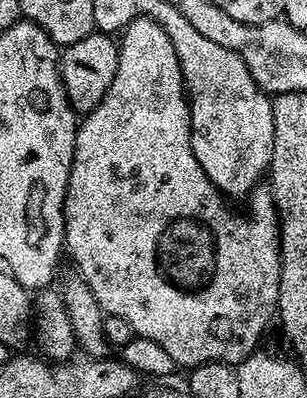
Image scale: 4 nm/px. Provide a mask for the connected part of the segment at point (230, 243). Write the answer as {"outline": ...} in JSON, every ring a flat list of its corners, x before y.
{"outline":[[135,17,133,21,127,22,123,26,122,32,118,37,118,71,114,75,114,83,110,83,110,87,106,91,106,95,102,99,102,103,98,103,98,107,94,107,88,113,83,114,82,120,76,126,76,142,74,143,74,159,70,167,70,179,68,180,68,190,64,196,64,247,67,256,72,256,72,261,76,264,75,272,83,277,84,282,90,287,90,291,94,291,94,299,100,304,101,309,107,315,118,315,118,319,126,319,126,323,130,323,133,334,146,339,154,339,154,343,160,344,170,354,170,359,176,361,177,366,191,367,201,365,202,363,210,363,211,361,224,361,227,365,239,366,252,353,257,352,260,336,264,333,264,328,268,325,268,320,273,320,274,314,277,312,278,306,278,287,280,286,280,217,276,213,276,204,272,198,272,190,268,187,256,187,252,190,248,201,248,214,245,217,239,217,238,214,232,213,232,209,227,205,225,194,220,192,218,187,214,187,214,183,210,183,210,179,206,175,206,171,202,171,202,167,198,167,198,159,194,159,194,151,190,143,190,115,188,114,188,98,184,92,184,80,182,79,182,71,180,64,176,62,174,55,174,43,170,39,170,35,166,35,166,31,162,31,162,27,158,23,154,23,148,17]]}

